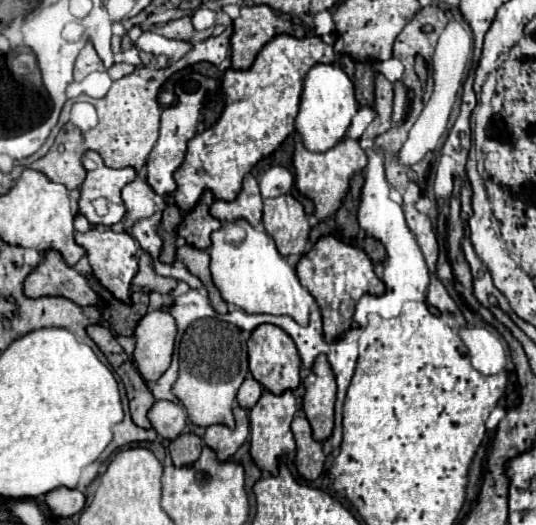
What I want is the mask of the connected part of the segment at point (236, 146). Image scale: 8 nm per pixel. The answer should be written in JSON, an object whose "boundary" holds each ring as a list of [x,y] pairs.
{"boundary":[[[277,35],[261,49],[249,69],[227,69],[223,75],[225,109],[221,119],[189,141],[187,157],[175,171],[177,207],[183,213],[189,213],[205,189],[209,189],[215,199],[235,201],[241,191],[243,177],[251,173],[257,161],[269,157],[291,135],[307,71],[317,63],[333,61],[335,53],[321,41],[321,37],[313,35],[295,39],[291,35]]]}

